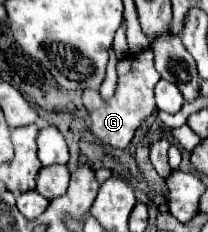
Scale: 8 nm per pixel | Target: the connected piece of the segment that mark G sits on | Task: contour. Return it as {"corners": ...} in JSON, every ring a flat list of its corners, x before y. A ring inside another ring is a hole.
{"corners":[[145,50,137,56,127,56,123,62,117,64,117,74,119,74,119,84,117,92,111,100,101,100,97,90,85,90,87,94,83,96,83,104,89,112,91,118,91,134,101,140,103,144,111,144,115,148,127,148,135,130,155,110,155,98,153,98,153,88,159,82,159,74,153,68,153,54,151,50]]}

